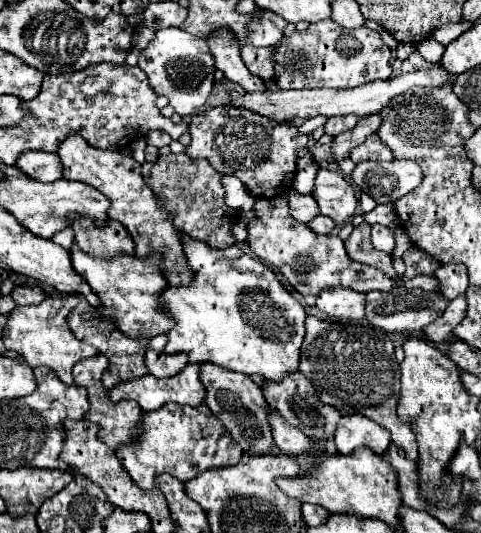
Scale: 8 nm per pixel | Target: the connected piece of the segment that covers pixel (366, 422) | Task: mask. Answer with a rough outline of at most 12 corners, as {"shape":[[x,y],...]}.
{"shape":[[360,413],[342,415],[334,439],[340,455],[362,445],[384,453],[390,433]]}

